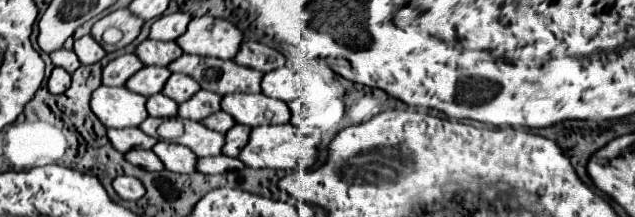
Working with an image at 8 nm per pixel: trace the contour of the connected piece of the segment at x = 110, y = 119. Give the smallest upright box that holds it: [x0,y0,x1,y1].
[91,85,147,129]

